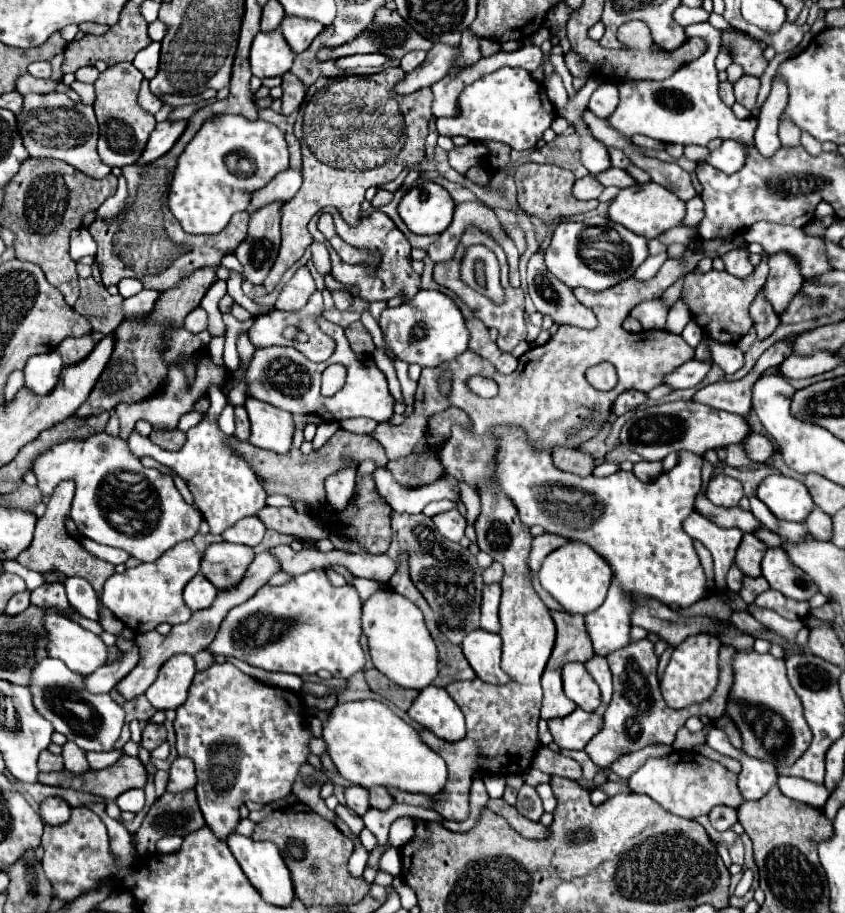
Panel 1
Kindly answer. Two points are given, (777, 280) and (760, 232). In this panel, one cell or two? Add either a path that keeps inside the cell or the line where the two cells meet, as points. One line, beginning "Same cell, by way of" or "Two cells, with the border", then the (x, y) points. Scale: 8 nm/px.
Two cells, with the border (768, 257), (780, 254), (791, 255), (794, 263), (796, 263), (796, 267), (799, 267), (800, 275), (804, 280)

